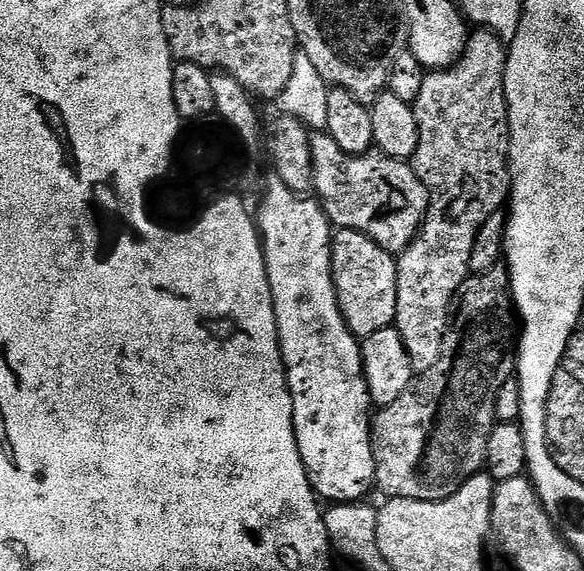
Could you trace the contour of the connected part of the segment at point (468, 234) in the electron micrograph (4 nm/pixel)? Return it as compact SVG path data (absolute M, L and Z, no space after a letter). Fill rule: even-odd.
M484 28L474 29L468 35L461 59L454 66L448 66L445 70L434 70L426 73L423 80L423 89L420 90L416 102L412 103L413 114L417 118L417 131L421 139L417 145L417 151L411 159L411 165L414 172L419 176L421 183L430 193L429 211L425 214L425 221L421 223L421 230L417 233L417 239L397 258L397 320L395 325L399 336L403 336L403 344L407 348L409 358L413 361L414 371L417 372L430 370L434 366L435 360L439 360L439 352L443 348L445 332L451 321L450 310L454 305L457 290L465 283L466 278L471 273L469 265L473 262L473 249L477 246L477 233L488 224L489 217L500 206L502 209L506 205L509 197L511 189L509 185L509 109L505 99L505 65L508 59L506 43L498 38L493 31Z

